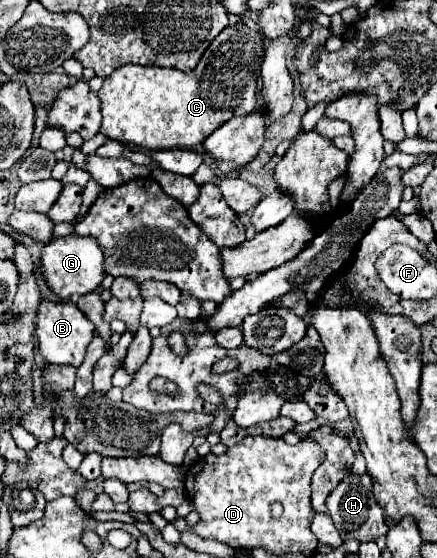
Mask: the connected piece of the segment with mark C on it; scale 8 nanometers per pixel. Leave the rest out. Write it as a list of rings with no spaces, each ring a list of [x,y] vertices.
[[[237,21],[235,25],[225,27],[213,43],[203,53],[203,59],[197,63],[195,71],[163,69],[163,67],[141,67],[141,65],[123,65],[105,77],[103,87],[99,89],[101,99],[101,133],[109,139],[117,139],[127,145],[137,145],[143,149],[173,149],[185,147],[191,149],[201,145],[217,127],[231,119],[231,115],[247,115],[257,105],[257,75],[263,61],[265,43],[263,35],[251,29],[247,23]]]

